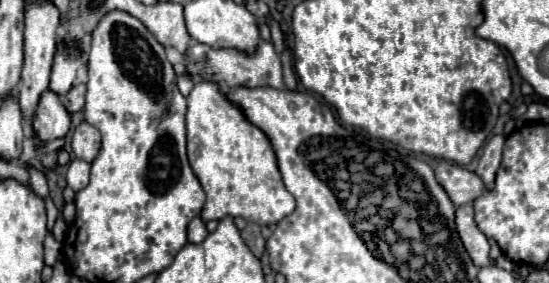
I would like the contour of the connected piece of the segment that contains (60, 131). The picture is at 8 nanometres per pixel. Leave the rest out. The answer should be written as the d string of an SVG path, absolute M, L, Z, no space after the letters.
M46 90L46 94L42 94L42 98L38 100L34 118L30 122L30 130L34 130L34 136L38 140L50 142L56 138L64 138L68 128L70 128L70 114L60 102L60 96Z

